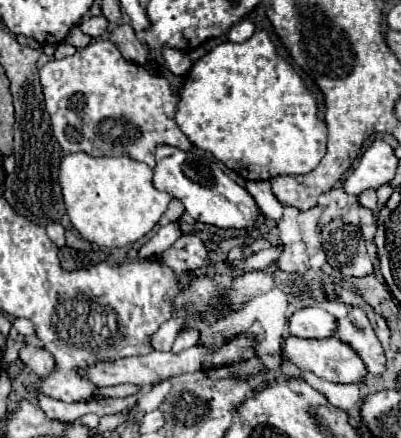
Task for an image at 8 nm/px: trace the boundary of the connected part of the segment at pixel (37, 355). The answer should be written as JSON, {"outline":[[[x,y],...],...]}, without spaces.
{"outline":[[[23,346],[19,350],[19,360],[29,366],[39,378],[43,378],[45,374],[49,374],[49,370],[53,368],[53,358],[51,354],[45,354],[45,350],[37,348],[37,346]]]}

